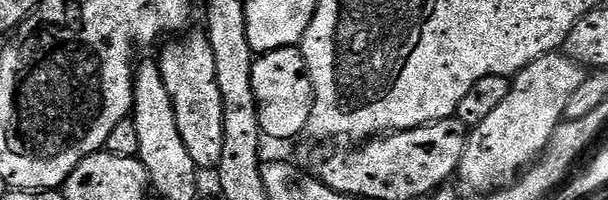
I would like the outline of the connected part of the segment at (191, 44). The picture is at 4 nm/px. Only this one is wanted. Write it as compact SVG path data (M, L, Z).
M203 29L192 30L173 37L172 42L163 43L164 51L158 57L160 75L166 84L166 92L170 92L170 100L174 104L174 120L178 120L178 132L182 135L182 144L186 144L186 152L190 152L190 160L194 160L197 168L204 166L219 167L222 160L222 92L218 92L218 80L214 72L214 48L210 48L207 33Z

